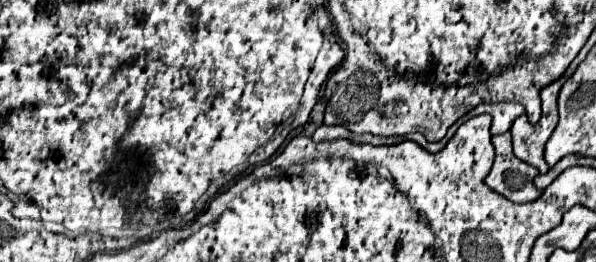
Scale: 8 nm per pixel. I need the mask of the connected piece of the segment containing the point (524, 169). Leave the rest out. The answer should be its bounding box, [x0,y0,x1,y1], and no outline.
[486,132,542,202]

